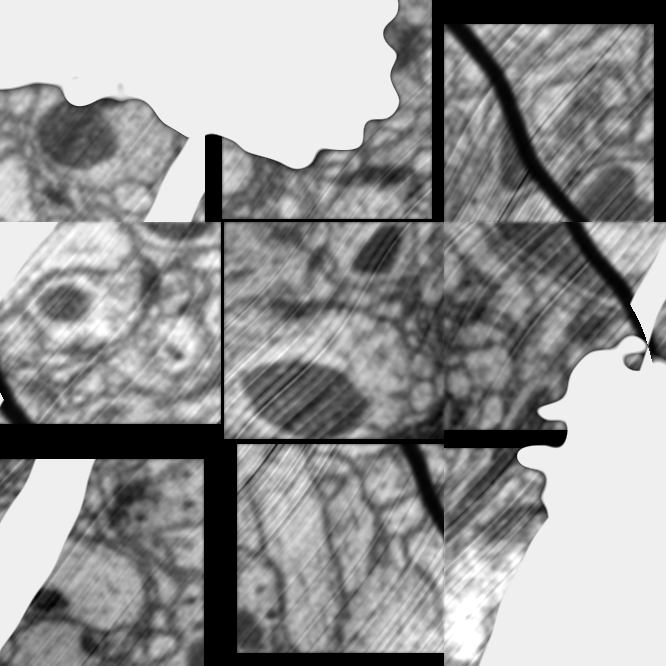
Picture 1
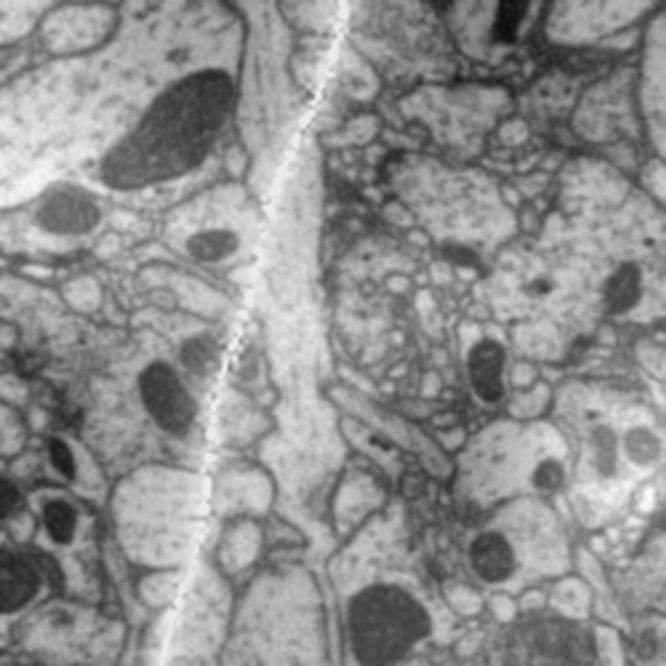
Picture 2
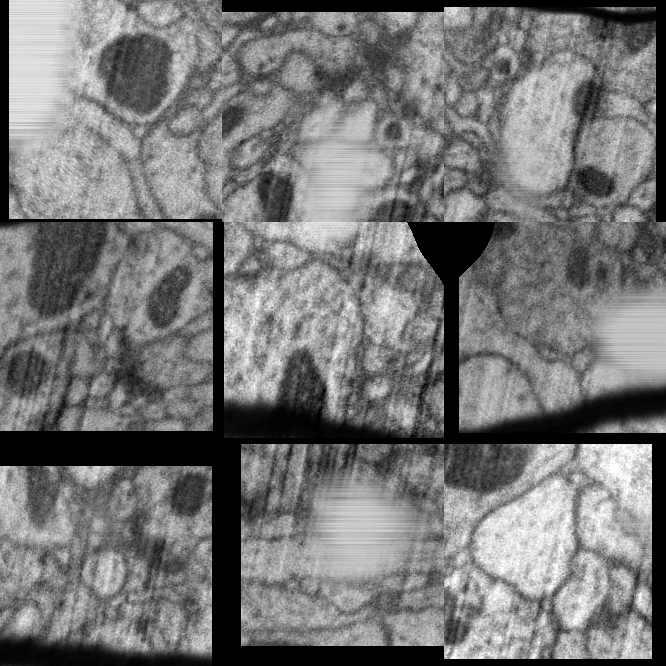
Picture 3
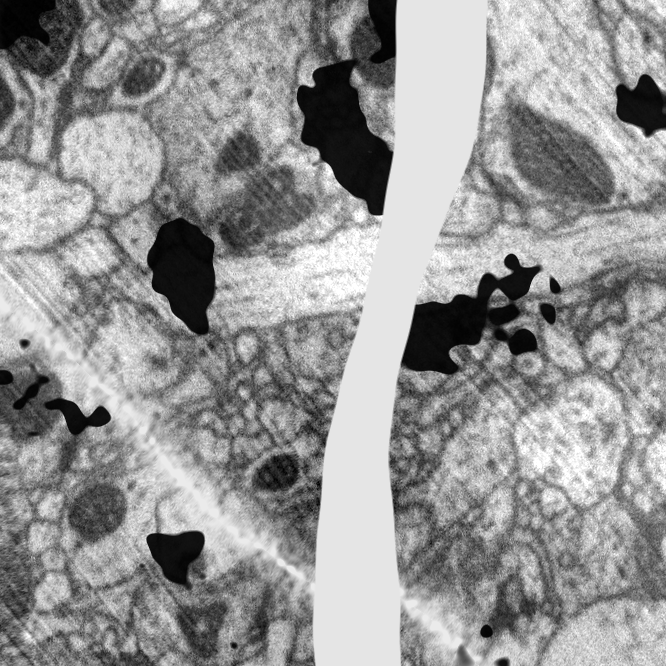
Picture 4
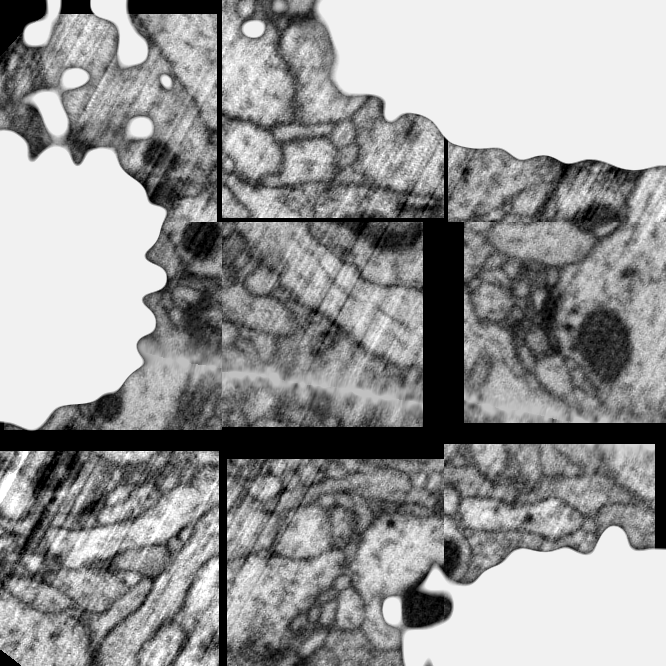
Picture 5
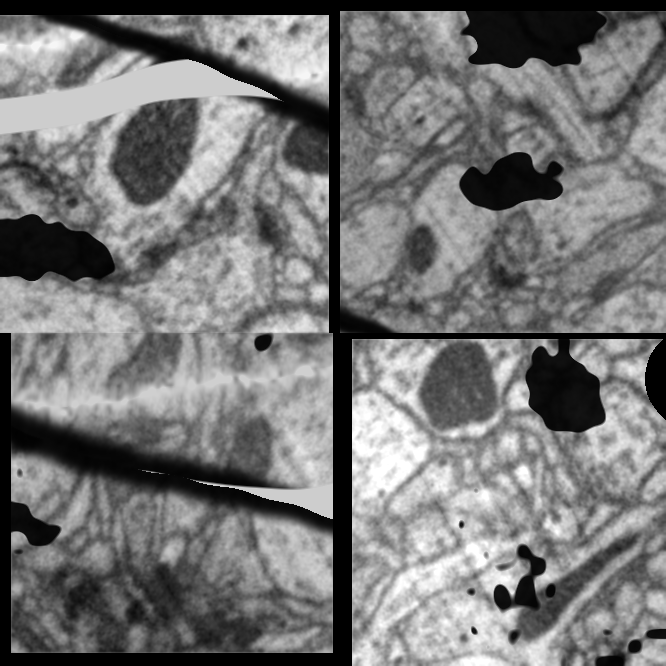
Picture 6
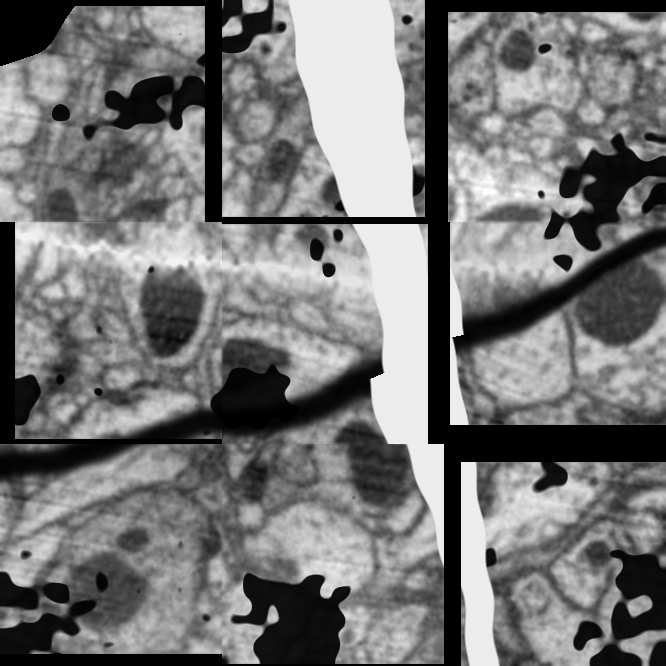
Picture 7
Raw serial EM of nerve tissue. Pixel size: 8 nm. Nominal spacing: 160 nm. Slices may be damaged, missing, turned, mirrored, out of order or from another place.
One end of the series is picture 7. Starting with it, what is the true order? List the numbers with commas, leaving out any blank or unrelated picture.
7, 6, 1, 3, 2, 4, 5

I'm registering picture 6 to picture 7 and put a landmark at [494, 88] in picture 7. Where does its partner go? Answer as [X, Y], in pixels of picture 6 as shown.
[285, 344]

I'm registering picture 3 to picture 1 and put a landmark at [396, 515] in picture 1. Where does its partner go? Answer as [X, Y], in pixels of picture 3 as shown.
[622, 614]

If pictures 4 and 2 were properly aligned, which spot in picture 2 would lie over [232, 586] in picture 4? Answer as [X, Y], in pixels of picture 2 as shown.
[580, 417]

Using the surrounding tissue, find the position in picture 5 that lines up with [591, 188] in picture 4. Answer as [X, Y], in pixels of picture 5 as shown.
[605, 381]

